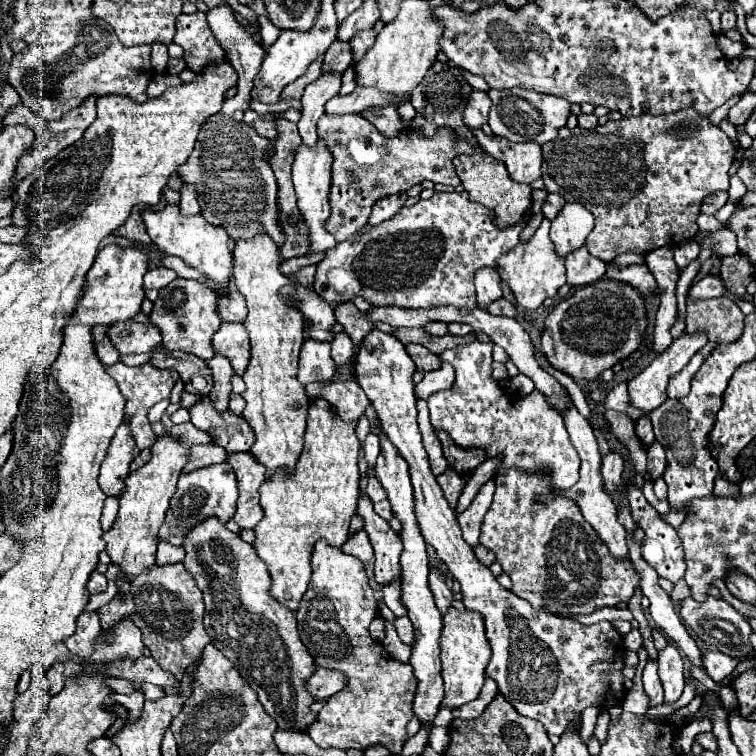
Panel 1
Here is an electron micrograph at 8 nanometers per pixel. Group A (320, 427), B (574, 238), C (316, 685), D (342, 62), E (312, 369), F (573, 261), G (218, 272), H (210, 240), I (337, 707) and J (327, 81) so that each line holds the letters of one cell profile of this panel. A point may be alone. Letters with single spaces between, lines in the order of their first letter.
A
B
C
D
E
F
G H
I
J

